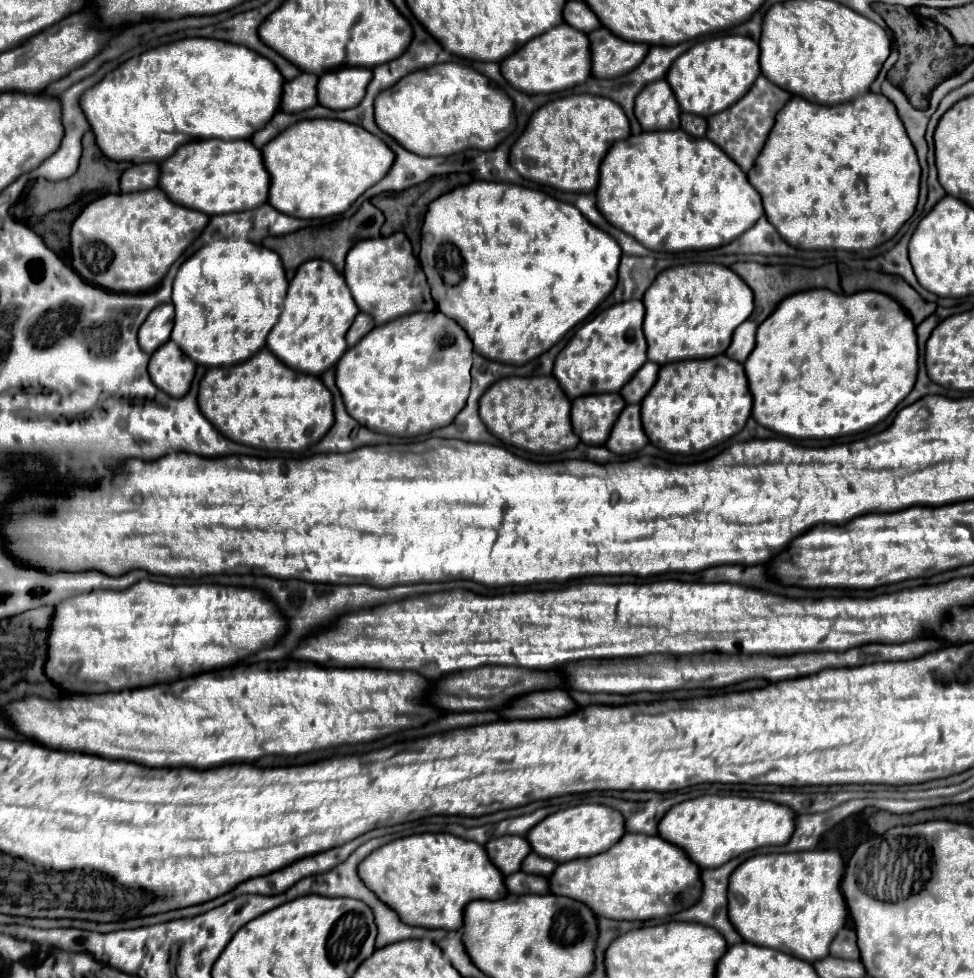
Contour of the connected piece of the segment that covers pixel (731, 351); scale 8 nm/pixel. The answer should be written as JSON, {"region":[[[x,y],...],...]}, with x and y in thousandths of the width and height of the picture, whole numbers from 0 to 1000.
{"region":[[[765,327],[753,342],[753,350],[746,356],[746,364],[751,364],[753,368],[765,370],[767,364],[773,360],[775,356],[775,339],[777,339],[777,331],[773,327]]]}

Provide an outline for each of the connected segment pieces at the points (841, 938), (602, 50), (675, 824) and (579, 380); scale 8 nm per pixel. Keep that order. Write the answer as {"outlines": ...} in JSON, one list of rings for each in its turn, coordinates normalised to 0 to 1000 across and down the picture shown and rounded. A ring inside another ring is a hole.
{"outlines":[[[[866,949],[853,963],[851,975],[868,982],[882,982],[882,969],[878,965],[878,953],[874,949]]],[[[621,29],[605,33],[603,39],[607,43],[607,78],[611,80],[631,80],[640,74],[648,74],[666,49],[664,45],[636,41]]],[[[724,812],[689,824],[675,849],[681,859],[697,865],[718,888],[738,888],[738,883],[781,865],[808,863],[816,851],[816,832],[812,826],[787,818]]],[[[644,307],[638,311],[631,311],[619,319],[615,319],[609,327],[601,329],[582,350],[582,354],[574,360],[568,376],[568,384],[574,389],[576,397],[582,401],[582,405],[594,407],[601,403],[615,403],[615,401],[636,401],[650,384],[652,380],[664,370],[664,350],[660,344],[660,323],[662,315],[658,307]]]]}

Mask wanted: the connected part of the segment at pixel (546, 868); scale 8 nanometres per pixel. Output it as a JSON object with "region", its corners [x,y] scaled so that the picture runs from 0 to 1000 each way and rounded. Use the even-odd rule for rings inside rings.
{"region":[[[549,871],[541,873],[541,877],[535,883],[535,890],[541,894],[551,894],[551,896],[564,896],[570,890],[570,881],[564,877],[553,877]]]}

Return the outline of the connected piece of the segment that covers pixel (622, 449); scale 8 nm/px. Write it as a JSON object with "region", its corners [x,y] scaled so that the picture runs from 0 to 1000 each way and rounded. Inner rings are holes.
{"region":[[[652,413],[652,415],[644,415],[636,429],[631,431],[629,440],[627,440],[627,446],[623,450],[623,458],[631,464],[650,464],[650,462],[656,462],[660,456],[666,454],[664,450],[664,444],[658,436],[658,417]]]}

